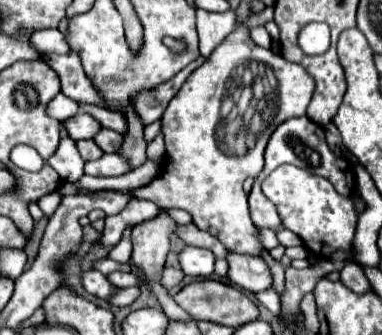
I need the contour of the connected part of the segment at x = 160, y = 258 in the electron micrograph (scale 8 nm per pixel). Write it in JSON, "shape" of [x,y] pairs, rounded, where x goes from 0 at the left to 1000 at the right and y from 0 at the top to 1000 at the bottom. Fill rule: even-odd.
{"shape":[[[421,630],[406,654],[359,672],[343,690],[343,785],[374,815],[385,839],[416,839],[442,749],[442,701],[463,666]]]}

